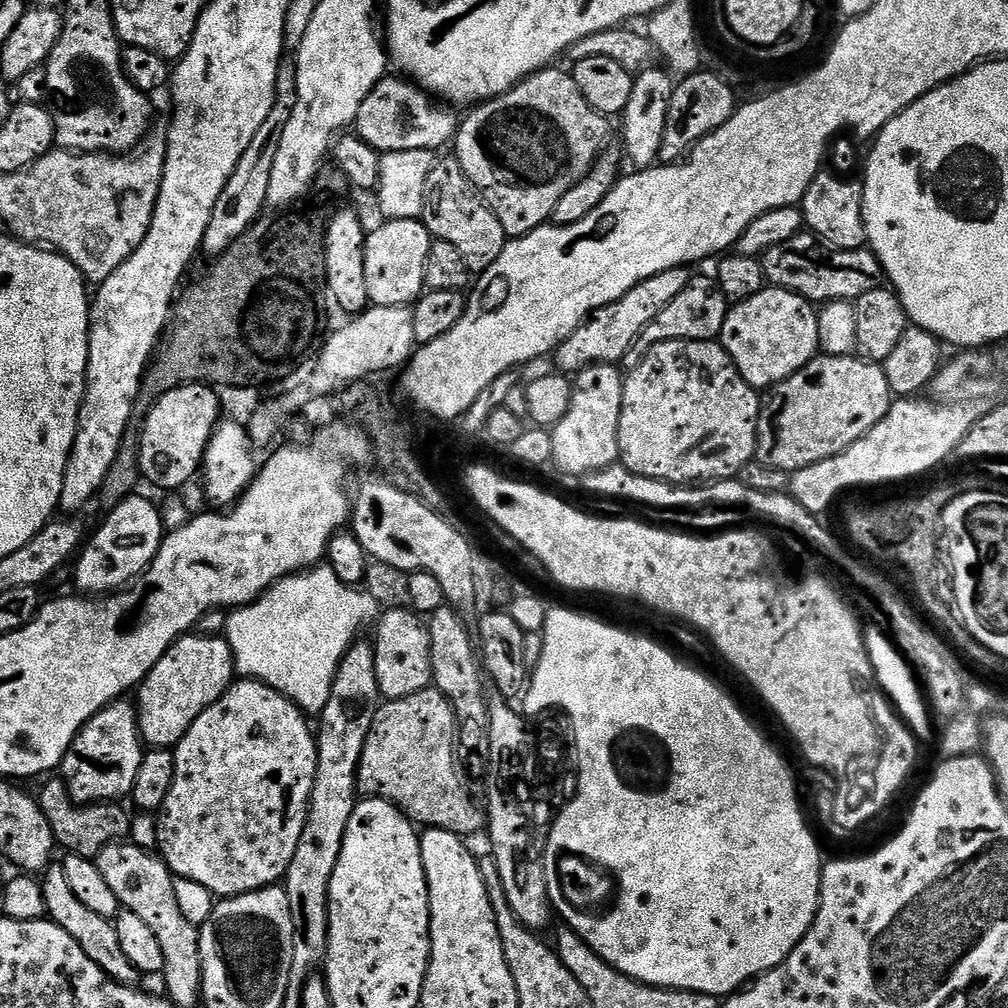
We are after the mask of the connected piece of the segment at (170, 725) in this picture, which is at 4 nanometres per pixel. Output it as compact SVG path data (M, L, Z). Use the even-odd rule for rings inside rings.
M199 634L181 636L138 688L140 735L145 745L156 750L175 749L193 722L233 683L234 665L227 639Z

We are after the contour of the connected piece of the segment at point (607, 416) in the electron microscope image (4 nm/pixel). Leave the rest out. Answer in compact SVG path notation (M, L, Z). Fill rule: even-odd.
M595 364L593 368L575 373L570 410L566 412L566 418L551 429L554 468L568 476L583 478L619 461L618 422L622 418L623 389L621 369L611 364Z

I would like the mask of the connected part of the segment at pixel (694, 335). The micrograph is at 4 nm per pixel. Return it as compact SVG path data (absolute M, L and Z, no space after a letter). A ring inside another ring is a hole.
M693 275L686 290L682 290L682 294L678 294L678 298L674 298L674 302L670 302L670 306L666 306L666 310L662 310L662 314L658 314L650 326L646 326L646 330L642 330L634 346L624 355L623 367L631 370L638 366L651 348L667 340L716 340L728 317L729 307L730 301L711 275Z

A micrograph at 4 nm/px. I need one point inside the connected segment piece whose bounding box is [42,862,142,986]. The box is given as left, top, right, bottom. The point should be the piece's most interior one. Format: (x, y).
(98, 936)

